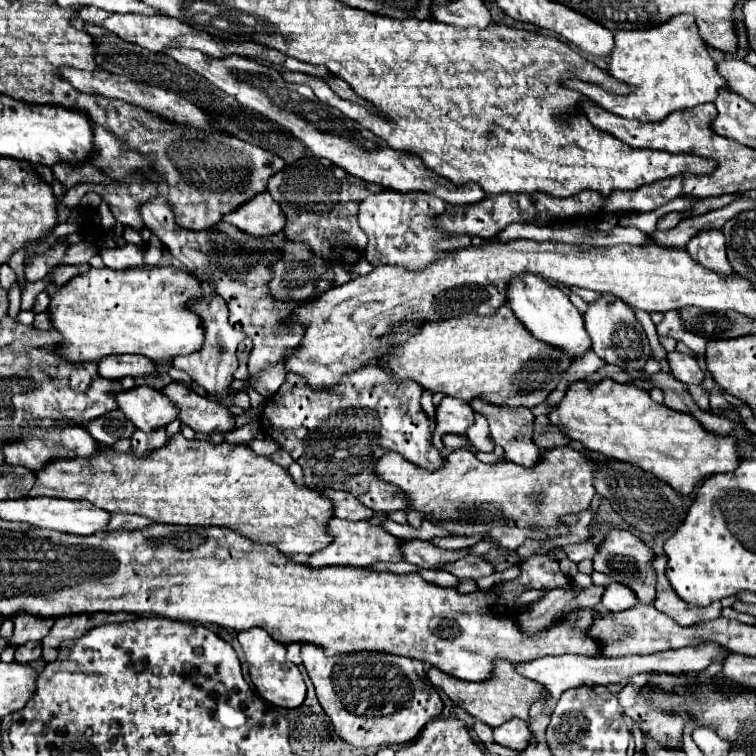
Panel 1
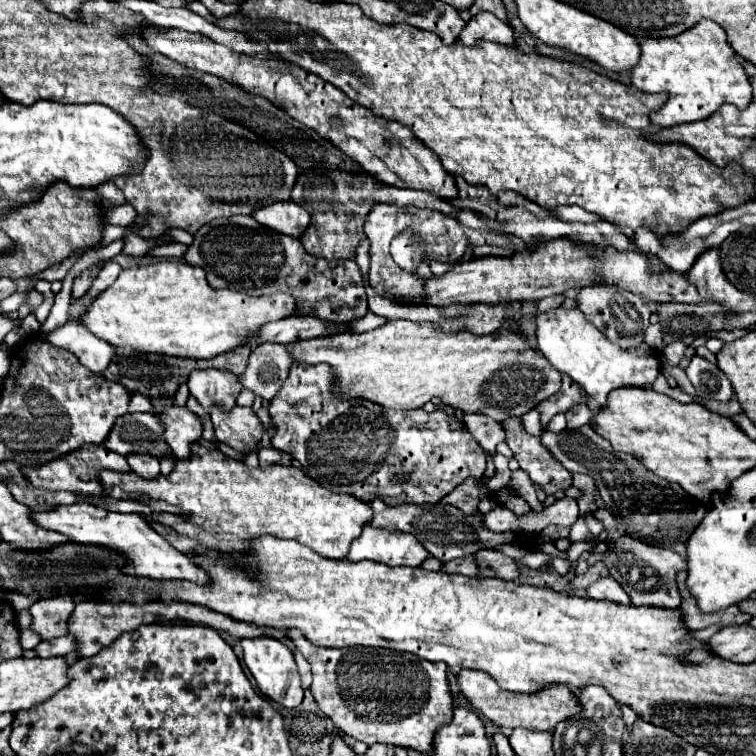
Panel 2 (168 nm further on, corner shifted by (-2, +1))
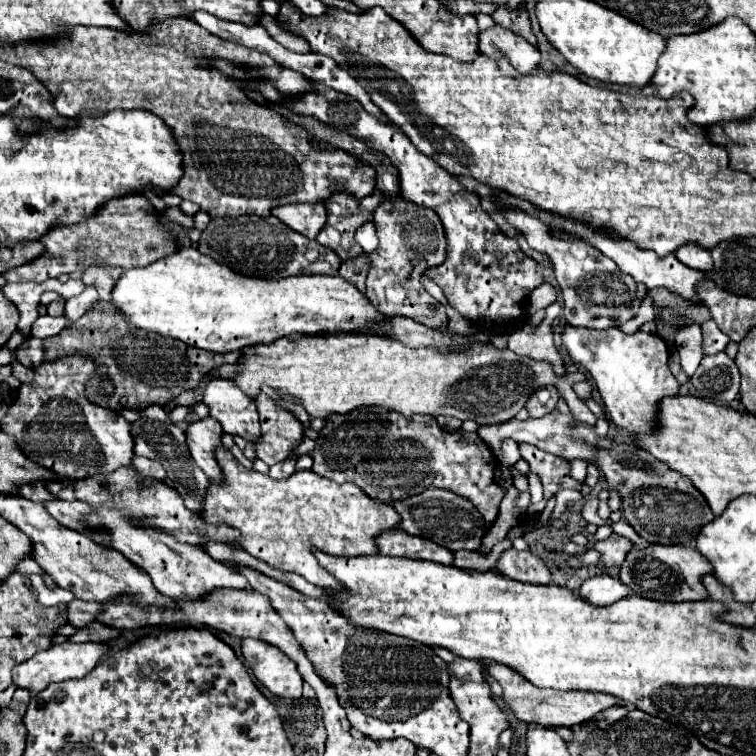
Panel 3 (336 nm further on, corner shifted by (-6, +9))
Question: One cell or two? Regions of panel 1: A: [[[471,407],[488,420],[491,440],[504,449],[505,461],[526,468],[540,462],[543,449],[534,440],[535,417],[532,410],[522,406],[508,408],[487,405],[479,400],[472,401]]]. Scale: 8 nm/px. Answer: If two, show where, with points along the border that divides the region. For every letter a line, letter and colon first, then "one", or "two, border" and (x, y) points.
A: one

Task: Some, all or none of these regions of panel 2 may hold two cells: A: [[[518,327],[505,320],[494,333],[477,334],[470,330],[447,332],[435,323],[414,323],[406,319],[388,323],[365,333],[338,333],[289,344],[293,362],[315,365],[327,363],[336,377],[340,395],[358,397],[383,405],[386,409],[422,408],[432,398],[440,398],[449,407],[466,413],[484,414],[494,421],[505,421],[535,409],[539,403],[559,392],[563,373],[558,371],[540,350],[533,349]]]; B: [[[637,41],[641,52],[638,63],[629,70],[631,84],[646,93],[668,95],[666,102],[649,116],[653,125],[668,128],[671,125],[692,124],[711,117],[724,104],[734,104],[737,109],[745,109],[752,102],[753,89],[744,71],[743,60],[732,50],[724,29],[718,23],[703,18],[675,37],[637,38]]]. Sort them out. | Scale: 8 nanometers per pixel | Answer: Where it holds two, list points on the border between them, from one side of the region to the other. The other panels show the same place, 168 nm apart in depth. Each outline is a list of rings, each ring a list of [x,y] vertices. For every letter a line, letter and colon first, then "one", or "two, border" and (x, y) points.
A: one
B: one

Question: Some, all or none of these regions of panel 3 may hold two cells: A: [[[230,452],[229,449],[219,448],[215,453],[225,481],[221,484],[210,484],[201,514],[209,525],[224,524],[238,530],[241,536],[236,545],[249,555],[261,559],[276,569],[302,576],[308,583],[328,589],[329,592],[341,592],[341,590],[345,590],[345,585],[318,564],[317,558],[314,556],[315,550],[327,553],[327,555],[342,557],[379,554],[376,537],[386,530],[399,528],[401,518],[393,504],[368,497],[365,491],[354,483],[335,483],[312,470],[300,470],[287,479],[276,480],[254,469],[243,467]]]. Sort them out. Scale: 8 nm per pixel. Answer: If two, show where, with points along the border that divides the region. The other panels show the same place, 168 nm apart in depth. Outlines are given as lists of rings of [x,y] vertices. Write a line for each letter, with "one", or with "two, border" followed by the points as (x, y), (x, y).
A: one

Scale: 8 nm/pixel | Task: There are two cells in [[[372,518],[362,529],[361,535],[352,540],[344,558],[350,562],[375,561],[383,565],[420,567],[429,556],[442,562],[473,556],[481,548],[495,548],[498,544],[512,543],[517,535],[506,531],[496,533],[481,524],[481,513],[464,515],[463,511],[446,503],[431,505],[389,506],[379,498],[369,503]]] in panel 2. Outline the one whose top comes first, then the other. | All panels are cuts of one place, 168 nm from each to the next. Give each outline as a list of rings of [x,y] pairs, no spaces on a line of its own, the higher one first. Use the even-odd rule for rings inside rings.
[[[377,498],[371,500],[368,504],[373,512],[368,525],[410,533],[428,550],[429,556],[442,562],[473,556],[481,548],[495,548],[498,544],[512,543],[517,539],[517,535],[511,533],[511,531],[496,533],[485,529],[481,524],[481,513],[470,516],[464,515],[463,511],[446,503],[389,506]]]
[[[365,525],[361,535],[352,540],[344,558],[350,562],[375,561],[383,565],[420,567],[429,557],[416,537],[410,533]]]

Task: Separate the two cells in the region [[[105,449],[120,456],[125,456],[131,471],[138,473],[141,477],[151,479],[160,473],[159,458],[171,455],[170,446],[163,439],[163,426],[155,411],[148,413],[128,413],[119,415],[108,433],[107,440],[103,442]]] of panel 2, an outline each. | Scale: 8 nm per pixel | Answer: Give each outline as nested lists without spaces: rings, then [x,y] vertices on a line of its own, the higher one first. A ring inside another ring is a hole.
[[[155,411],[119,415],[103,446],[120,456],[129,453],[148,453],[156,458],[171,455],[170,446],[163,439],[163,426]]]
[[[129,453],[125,456],[131,471],[141,477],[151,479],[160,473],[159,458],[149,456],[148,453]]]

